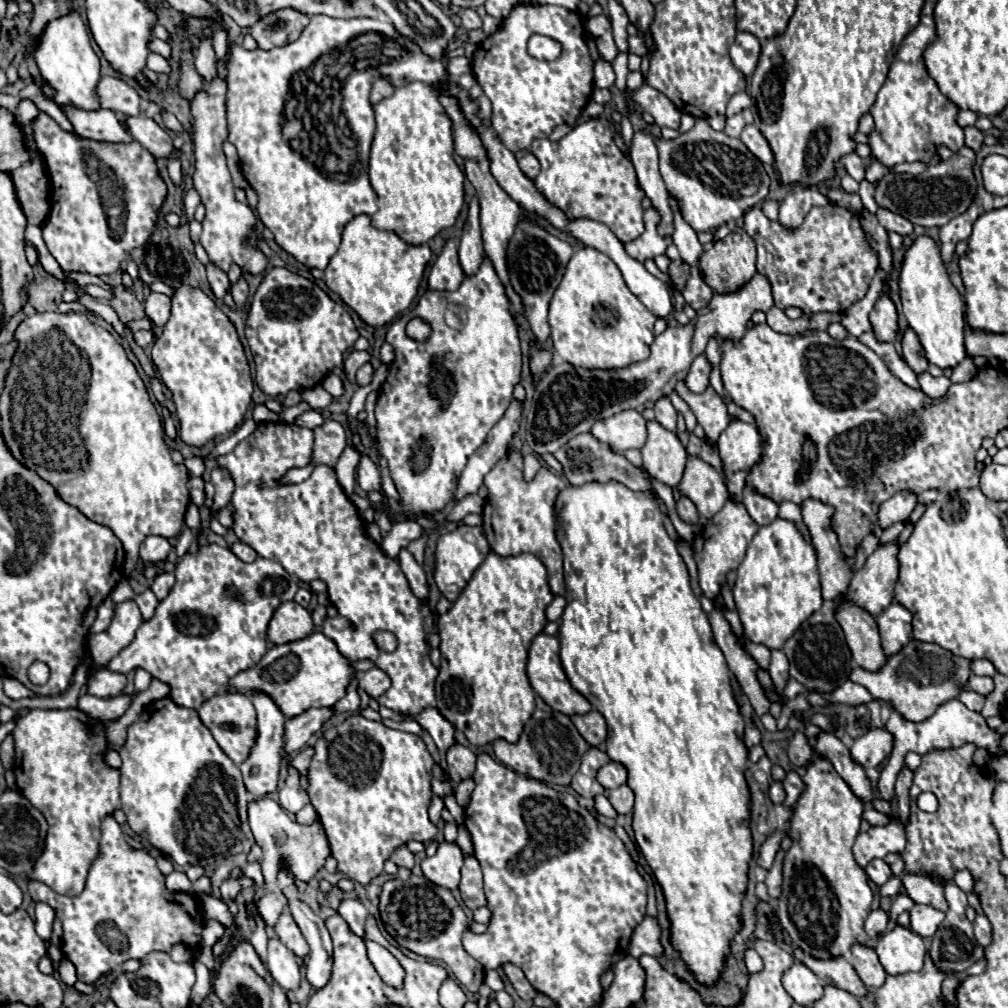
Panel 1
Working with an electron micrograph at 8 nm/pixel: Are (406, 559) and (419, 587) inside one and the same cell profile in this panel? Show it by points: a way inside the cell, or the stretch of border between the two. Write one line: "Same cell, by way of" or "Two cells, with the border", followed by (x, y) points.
Same cell, by way of (416, 584)

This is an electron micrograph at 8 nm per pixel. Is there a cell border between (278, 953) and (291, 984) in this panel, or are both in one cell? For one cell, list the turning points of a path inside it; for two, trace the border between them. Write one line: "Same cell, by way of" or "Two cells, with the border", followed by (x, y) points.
Same cell, by way of (276, 969)

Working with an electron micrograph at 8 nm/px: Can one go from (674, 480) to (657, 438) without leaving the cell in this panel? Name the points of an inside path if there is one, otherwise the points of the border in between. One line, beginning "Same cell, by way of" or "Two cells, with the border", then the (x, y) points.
Same cell, by way of (664, 459)

